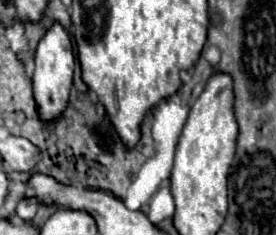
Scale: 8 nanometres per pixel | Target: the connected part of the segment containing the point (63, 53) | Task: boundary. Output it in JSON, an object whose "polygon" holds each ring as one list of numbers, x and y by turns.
{"polygon":[[54,24,46,32,46,36,40,40,34,62,36,62,36,70,34,70,32,90,36,96,36,112,40,112,40,116,44,116,44,120,48,124,52,124,52,120,56,120,56,116,60,116,60,112,64,112,64,104,68,104,68,100,70,100,72,70,74,70,74,54,72,54,70,36,60,24]]}

